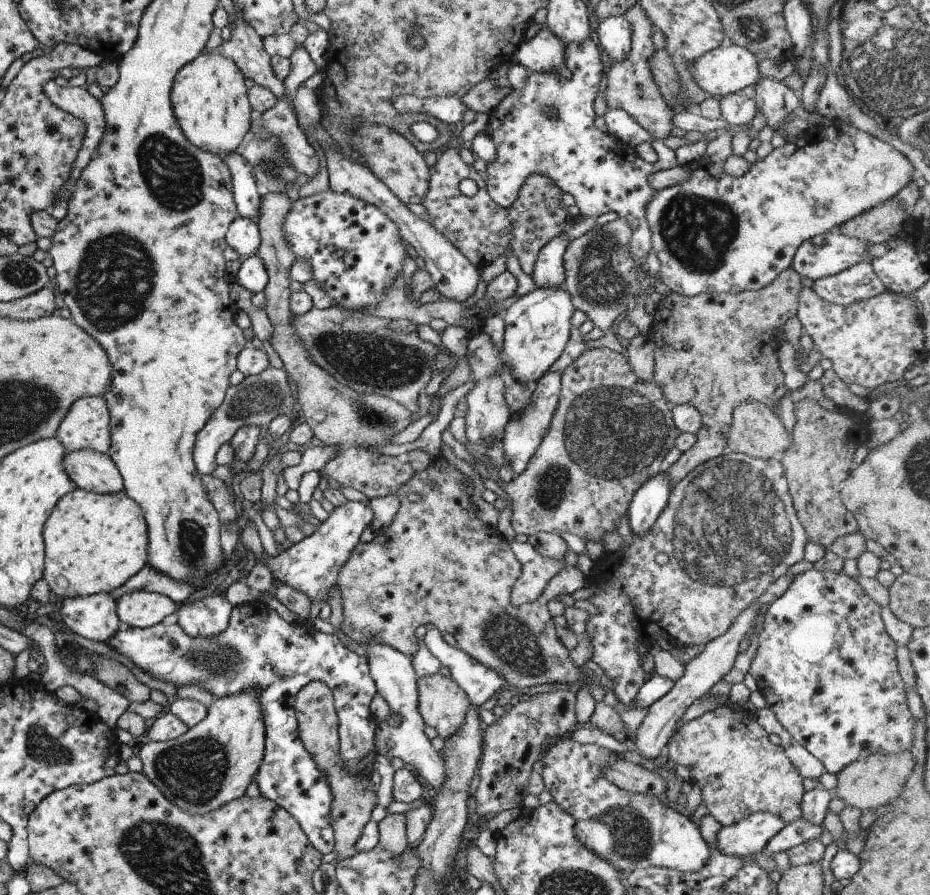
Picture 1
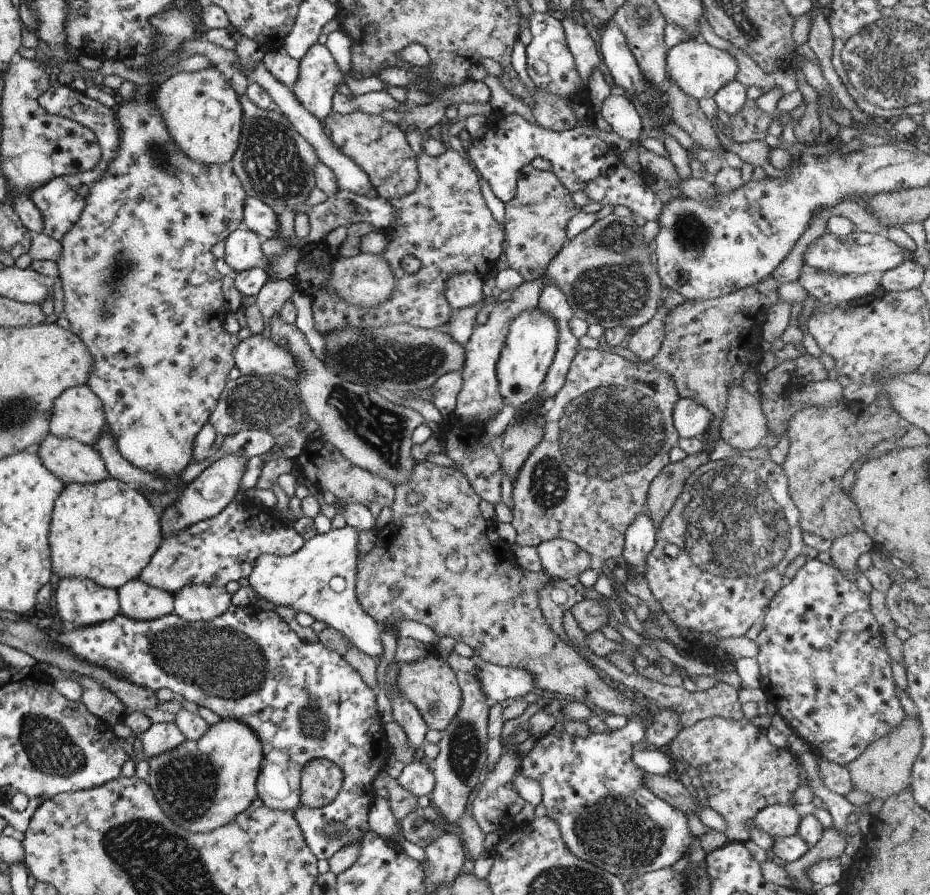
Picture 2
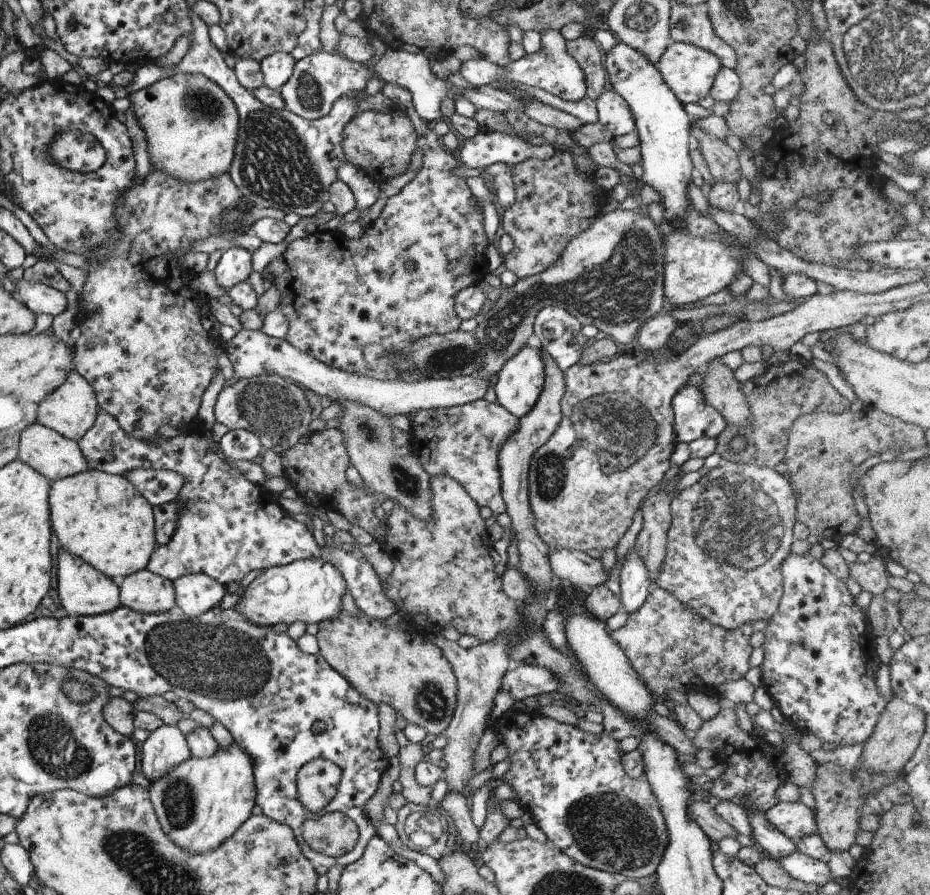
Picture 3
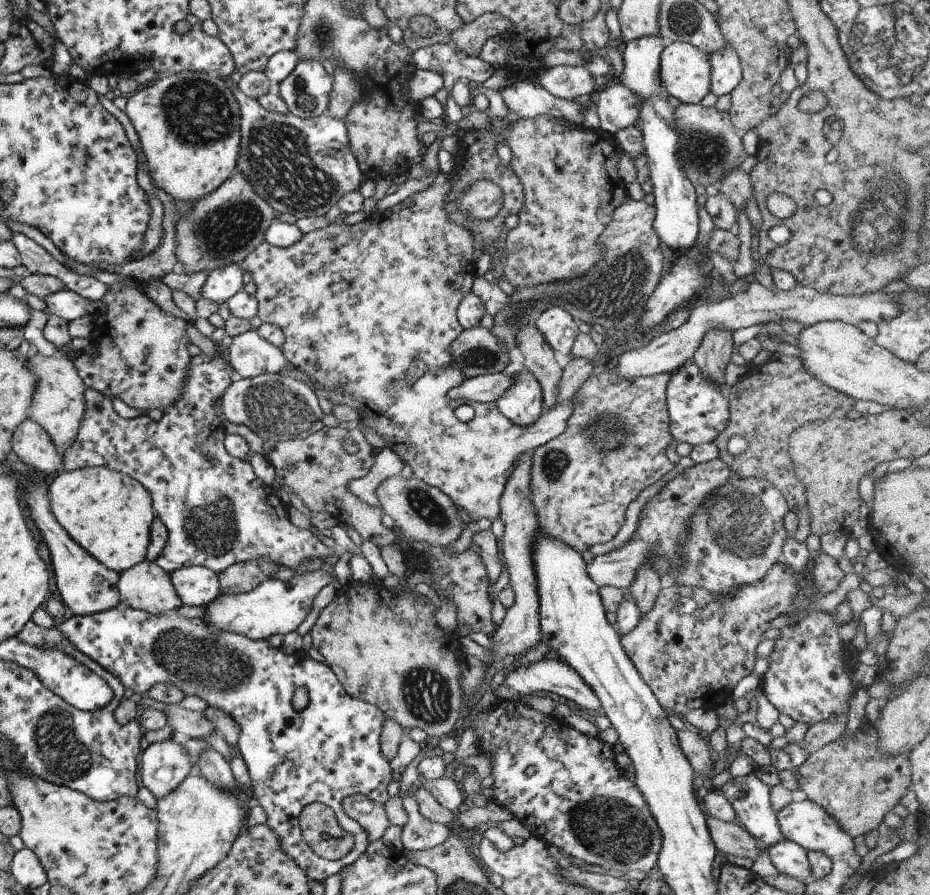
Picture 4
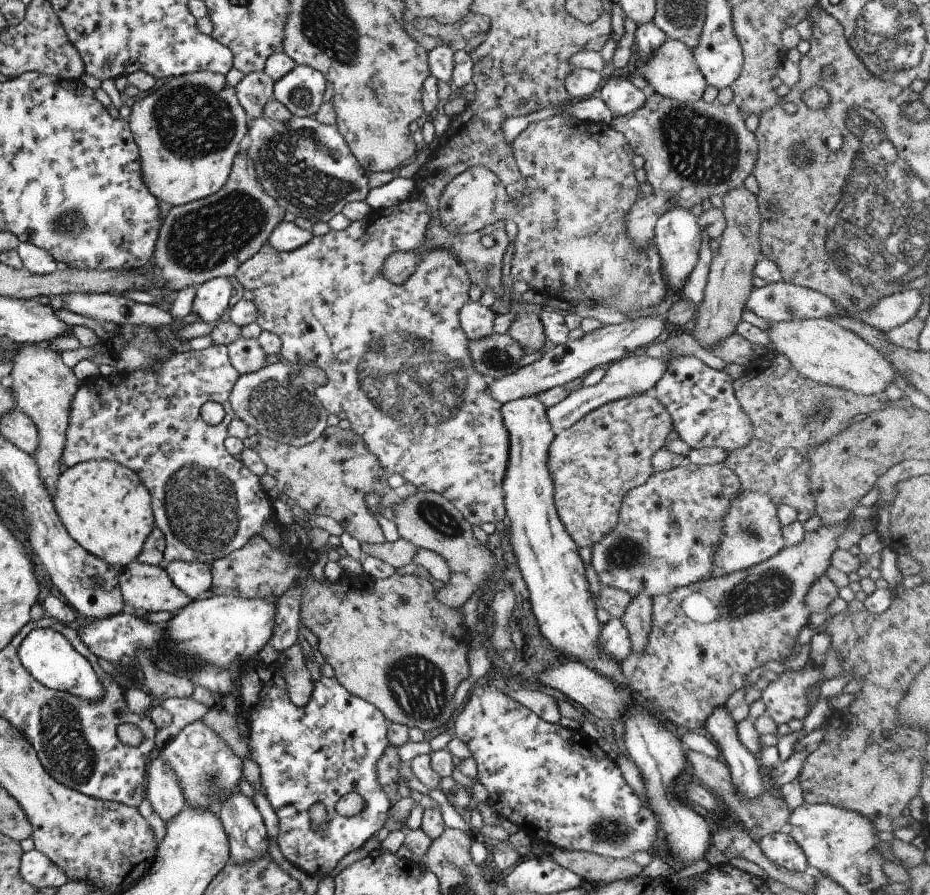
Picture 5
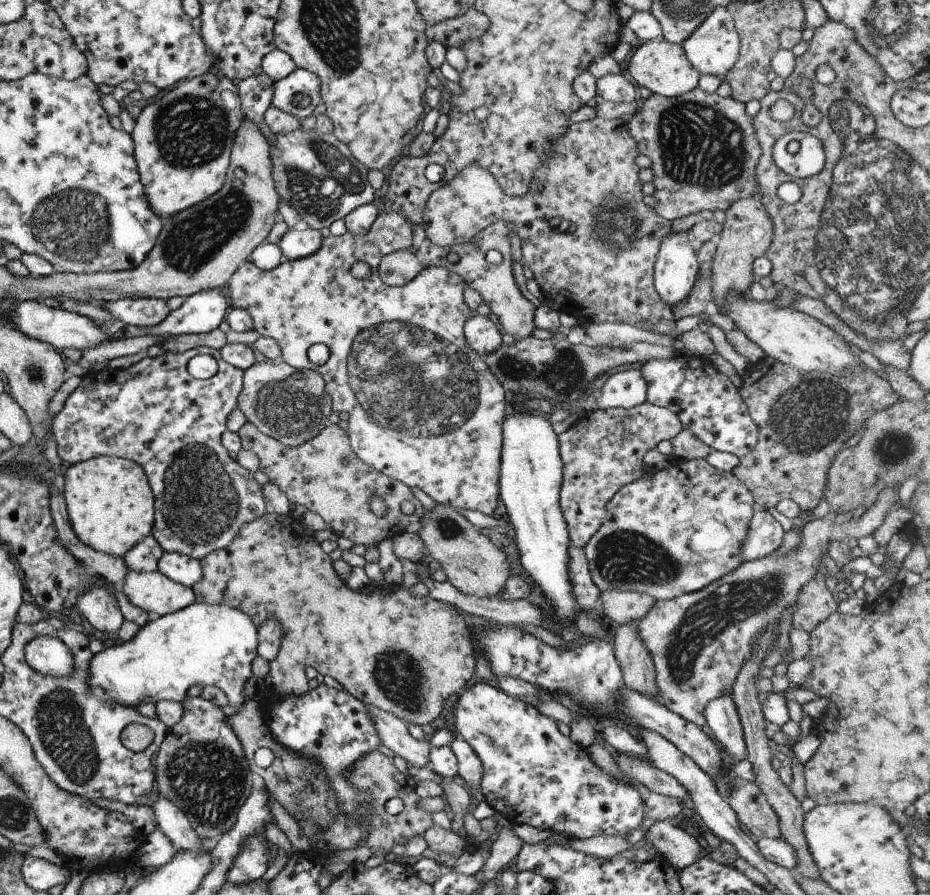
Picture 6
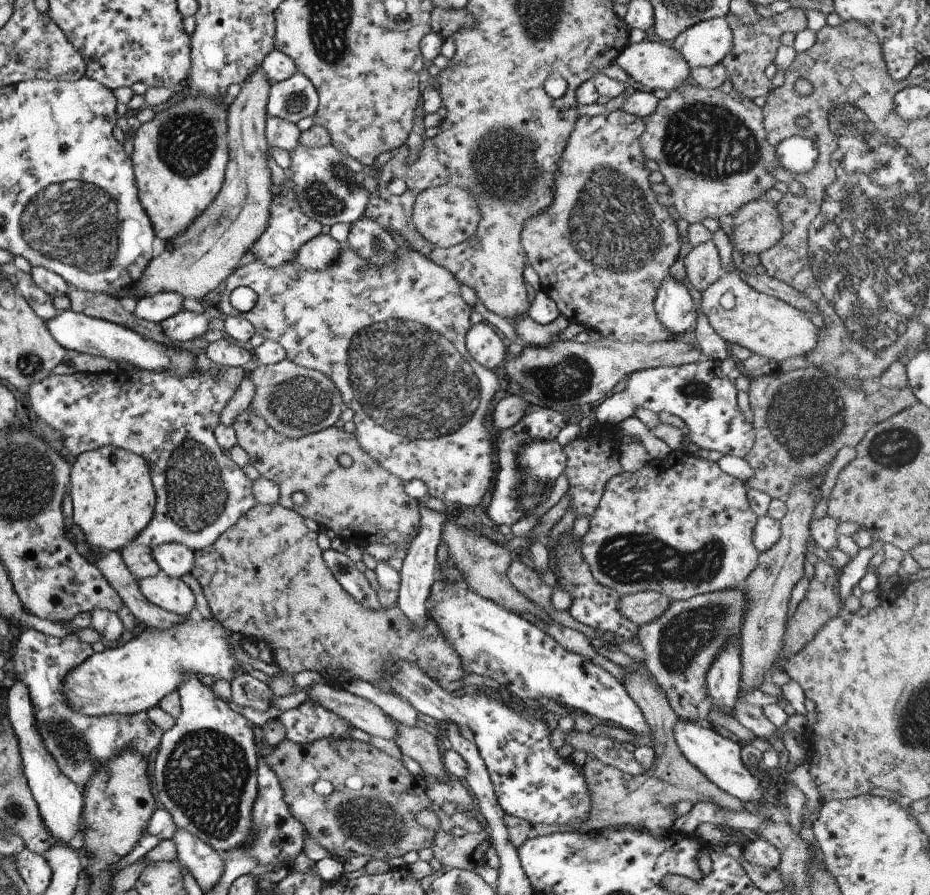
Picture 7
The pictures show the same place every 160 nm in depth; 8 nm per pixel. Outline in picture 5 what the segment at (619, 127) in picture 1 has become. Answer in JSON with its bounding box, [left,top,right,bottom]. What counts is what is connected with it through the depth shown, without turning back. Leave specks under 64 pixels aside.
[599,73,645,116]

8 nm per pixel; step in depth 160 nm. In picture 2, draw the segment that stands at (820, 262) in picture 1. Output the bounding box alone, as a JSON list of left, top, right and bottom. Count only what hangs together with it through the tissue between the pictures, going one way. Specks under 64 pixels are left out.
[802,229,912,276]

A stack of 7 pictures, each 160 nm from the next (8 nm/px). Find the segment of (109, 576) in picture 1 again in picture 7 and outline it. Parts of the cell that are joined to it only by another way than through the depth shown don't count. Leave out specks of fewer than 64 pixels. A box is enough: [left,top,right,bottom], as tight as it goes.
[69,446,154,551]

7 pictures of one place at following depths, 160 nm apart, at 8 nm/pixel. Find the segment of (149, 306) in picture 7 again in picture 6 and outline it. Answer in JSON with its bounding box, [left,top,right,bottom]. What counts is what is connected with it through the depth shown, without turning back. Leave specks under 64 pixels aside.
[100,297,170,326]

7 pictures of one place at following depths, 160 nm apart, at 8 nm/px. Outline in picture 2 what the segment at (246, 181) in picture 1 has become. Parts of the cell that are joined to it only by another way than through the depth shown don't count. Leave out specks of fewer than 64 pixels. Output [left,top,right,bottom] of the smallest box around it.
[241,196,278,241]

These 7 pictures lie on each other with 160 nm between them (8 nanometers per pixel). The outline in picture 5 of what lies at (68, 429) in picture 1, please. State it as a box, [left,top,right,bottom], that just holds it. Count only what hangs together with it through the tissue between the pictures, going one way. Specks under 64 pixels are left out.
[6,345,79,498]

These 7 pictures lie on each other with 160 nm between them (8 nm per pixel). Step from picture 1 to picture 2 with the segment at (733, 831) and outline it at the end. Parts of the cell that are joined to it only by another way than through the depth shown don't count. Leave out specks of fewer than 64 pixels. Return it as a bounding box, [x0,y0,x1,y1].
[754,804,802,837]

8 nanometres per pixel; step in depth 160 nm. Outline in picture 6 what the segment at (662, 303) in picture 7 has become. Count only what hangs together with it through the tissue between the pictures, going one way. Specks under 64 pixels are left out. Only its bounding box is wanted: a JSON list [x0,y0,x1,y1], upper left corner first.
[653,232,698,310]

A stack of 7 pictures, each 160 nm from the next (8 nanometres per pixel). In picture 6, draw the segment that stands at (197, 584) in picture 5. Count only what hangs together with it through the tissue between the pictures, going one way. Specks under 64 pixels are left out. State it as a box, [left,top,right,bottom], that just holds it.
[156,552,201,588]

